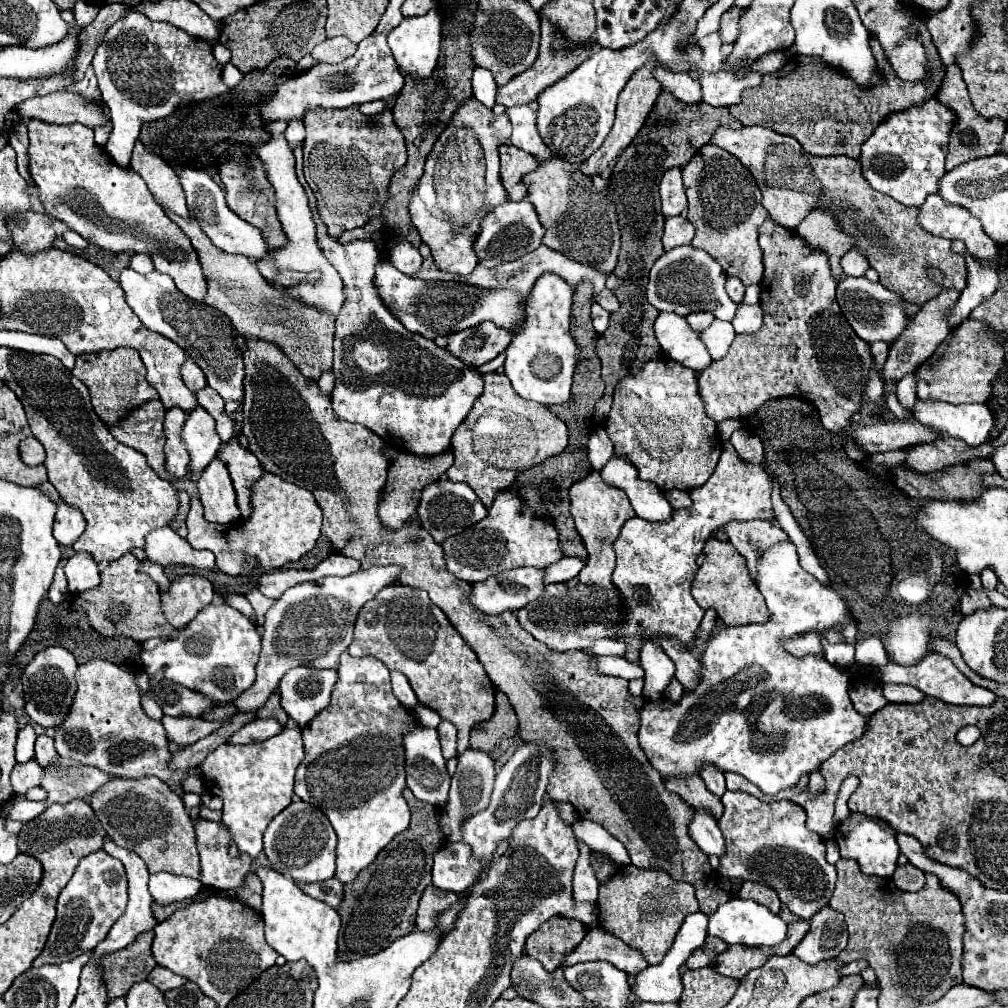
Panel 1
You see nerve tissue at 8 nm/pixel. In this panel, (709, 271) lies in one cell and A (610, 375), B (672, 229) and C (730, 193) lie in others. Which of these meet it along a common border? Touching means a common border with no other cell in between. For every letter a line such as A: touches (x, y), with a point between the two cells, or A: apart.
A: touches (647, 283)
B: touches (676, 247)
C: touches (712, 257)

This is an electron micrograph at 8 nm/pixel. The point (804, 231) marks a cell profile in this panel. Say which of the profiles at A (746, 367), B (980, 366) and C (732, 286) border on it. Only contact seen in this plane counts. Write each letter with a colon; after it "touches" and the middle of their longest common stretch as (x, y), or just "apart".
A: touches (818, 249)
B: apart
C: apart

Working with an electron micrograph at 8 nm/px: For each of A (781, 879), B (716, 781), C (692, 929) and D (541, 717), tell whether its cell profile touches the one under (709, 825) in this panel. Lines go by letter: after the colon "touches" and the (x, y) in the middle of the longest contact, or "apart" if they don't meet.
A: touches (723, 836)
B: apart
C: apart
D: touches (692, 838)

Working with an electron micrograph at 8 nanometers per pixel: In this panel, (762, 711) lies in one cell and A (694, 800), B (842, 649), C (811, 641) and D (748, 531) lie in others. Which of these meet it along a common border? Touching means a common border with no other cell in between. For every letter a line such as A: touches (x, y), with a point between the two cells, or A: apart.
A: touches (682, 777)
B: touches (835, 665)
C: touches (798, 656)
D: touches (762, 554)

